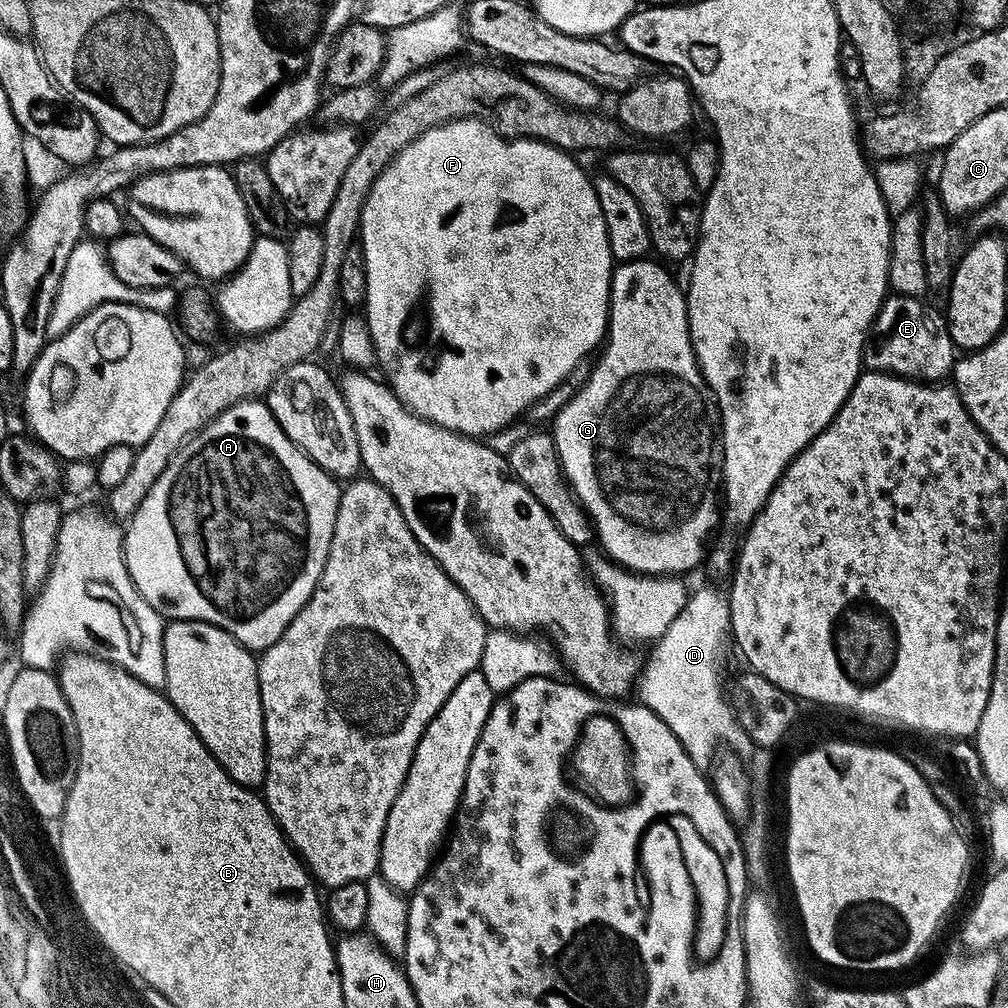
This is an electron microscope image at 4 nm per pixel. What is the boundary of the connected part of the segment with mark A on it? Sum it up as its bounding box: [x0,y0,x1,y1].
[124,399,341,650]

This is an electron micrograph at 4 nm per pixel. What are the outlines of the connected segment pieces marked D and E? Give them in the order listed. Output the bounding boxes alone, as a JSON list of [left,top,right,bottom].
[[637,586,754,772],[862,294,958,382]]

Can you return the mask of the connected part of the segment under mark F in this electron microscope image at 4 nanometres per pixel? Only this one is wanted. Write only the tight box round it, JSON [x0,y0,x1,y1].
[358,120,614,438]

